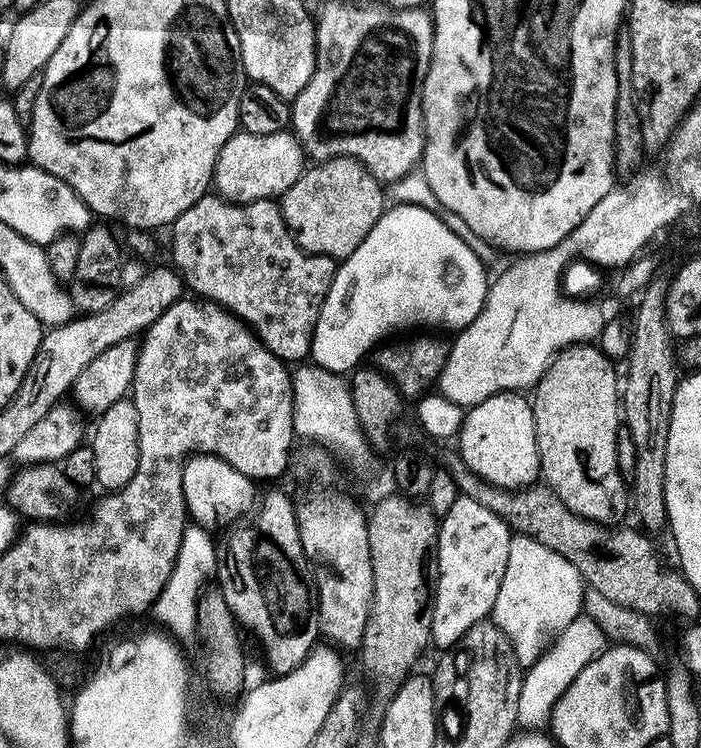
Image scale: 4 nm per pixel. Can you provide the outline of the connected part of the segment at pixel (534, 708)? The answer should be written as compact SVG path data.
M586 613L579 614L556 637L552 648L545 656L540 656L532 664L532 669L523 673L521 693L518 696L518 720L525 729L539 729L539 724L549 719L552 708L562 698L562 694L578 678L578 674L595 656L609 647L610 640L605 636L596 620Z

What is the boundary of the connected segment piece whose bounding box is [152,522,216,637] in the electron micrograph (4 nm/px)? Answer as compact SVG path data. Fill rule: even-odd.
M195 522L186 525L172 577L169 578L168 585L164 587L162 594L153 604L152 615L154 614L156 619L161 620L169 628L167 631L173 637L188 635L191 637L196 631L196 605L202 593L200 583L207 577L213 577L216 571L216 544L209 535L211 533L207 529Z

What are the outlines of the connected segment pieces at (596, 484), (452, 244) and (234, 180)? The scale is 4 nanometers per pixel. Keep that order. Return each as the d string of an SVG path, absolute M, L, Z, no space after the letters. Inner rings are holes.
M591 343L566 348L534 385L536 397L533 395L530 400L536 423L536 449L543 483L574 514L597 522L611 521L608 519L612 512L629 511L630 508L630 488L625 473L618 466L616 431L622 426L622 415L618 407L618 372L616 376L612 368L615 368L613 361Z
M401 203L392 207L380 215L374 230L366 234L358 250L339 261L312 335L310 360L313 365L348 374L368 351L369 355L381 341L391 337L395 328L408 328L411 324L441 324L444 328L459 330L468 328L470 322L478 318L488 293L490 276L484 273L476 250L460 239L451 227L447 228L429 207Z
M240 130L224 143L218 154L214 188L223 199L237 204L279 198L287 188L294 186L294 182L305 171L304 160L306 161L306 154L291 131L259 136Z

